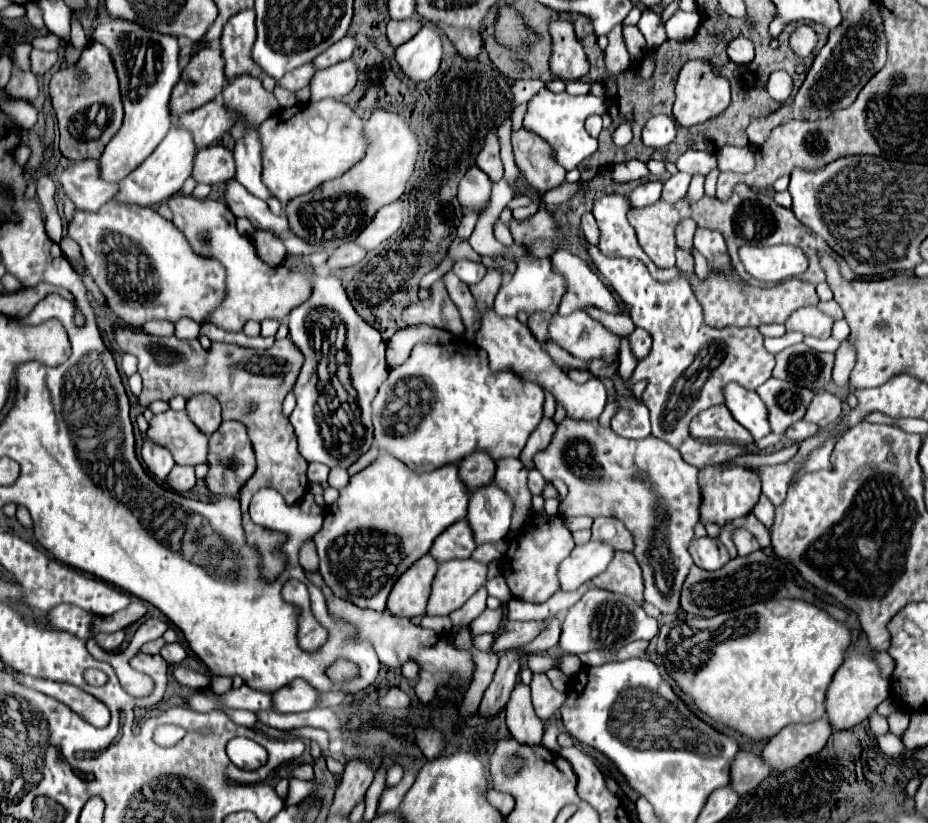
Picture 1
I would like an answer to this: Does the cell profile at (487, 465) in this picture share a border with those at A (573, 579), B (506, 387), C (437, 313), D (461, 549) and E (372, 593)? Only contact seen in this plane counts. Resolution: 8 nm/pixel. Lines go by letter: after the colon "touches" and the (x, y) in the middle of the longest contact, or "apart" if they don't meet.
A: apart
B: touches (478, 450)
C: apart
D: apart
E: touches (461, 478)

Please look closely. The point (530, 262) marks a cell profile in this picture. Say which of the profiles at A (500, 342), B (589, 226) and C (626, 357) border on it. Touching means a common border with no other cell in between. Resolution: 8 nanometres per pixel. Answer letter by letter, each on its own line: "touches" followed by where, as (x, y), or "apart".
A: touches (502, 315)
B: apart
C: apart

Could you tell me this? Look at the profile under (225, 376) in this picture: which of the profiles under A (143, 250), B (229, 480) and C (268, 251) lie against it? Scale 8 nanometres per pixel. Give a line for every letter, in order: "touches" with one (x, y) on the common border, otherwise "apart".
A: touches (132, 325)
B: touches (252, 448)
C: apart

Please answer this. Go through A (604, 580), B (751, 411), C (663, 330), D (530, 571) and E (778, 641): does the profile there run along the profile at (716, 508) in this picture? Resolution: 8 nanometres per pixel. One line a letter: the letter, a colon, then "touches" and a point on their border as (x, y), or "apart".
A: apart
B: apart
C: touches (710, 465)
D: apart
E: apart

